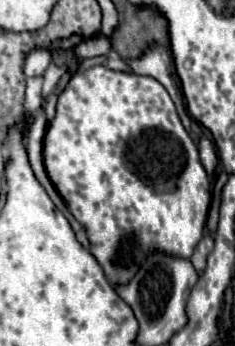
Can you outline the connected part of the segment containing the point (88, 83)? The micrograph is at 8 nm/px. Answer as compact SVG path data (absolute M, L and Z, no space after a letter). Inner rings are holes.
M93 66L87 74L73 74L59 94L55 118L45 134L43 160L53 186L71 214L85 226L91 240L89 250L111 284L129 282L143 254L151 250L191 258L195 244L203 236L211 202L211 180L167 90L155 78L121 74L105 66Z

